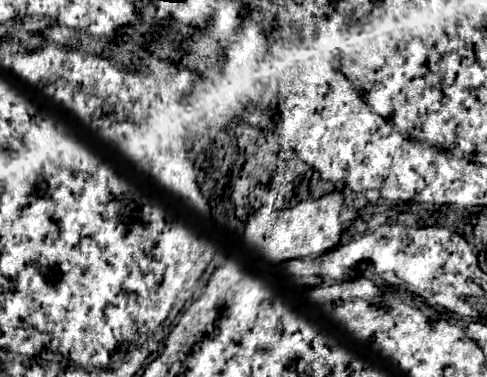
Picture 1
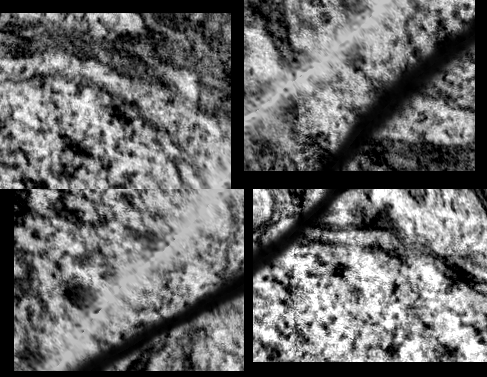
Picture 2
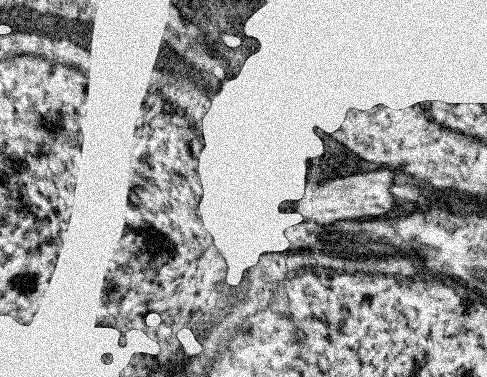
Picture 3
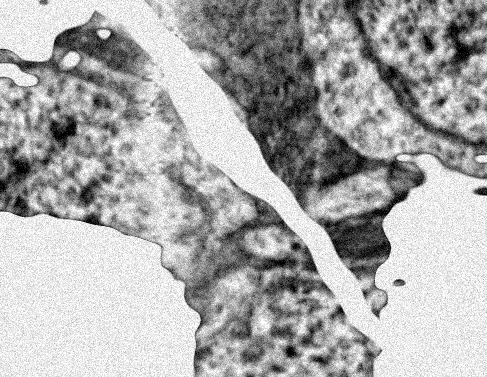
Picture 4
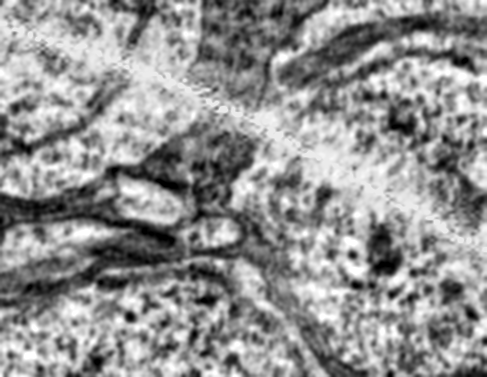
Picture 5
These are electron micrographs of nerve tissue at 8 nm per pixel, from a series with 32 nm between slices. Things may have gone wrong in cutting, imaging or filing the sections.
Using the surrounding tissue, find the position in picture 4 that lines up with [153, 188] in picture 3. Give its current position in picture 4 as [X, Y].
[107, 184]

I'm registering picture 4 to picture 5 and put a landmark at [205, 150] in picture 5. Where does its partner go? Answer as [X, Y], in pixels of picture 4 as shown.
[303, 144]

